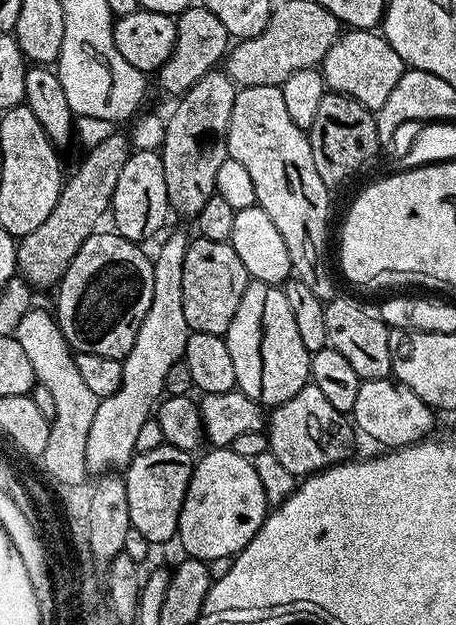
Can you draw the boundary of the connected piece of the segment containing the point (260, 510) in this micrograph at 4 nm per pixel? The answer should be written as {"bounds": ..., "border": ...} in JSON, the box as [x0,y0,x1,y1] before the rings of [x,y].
{"bounds":[178,449,270,559],"border":[[[230,449],[206,451],[199,456],[201,459],[195,460],[186,497],[182,501],[178,543],[184,546],[183,554],[194,559],[233,558],[252,540],[254,533],[258,533],[270,505],[262,481],[258,481],[258,473],[254,473],[252,460],[238,457],[238,453]]]}

